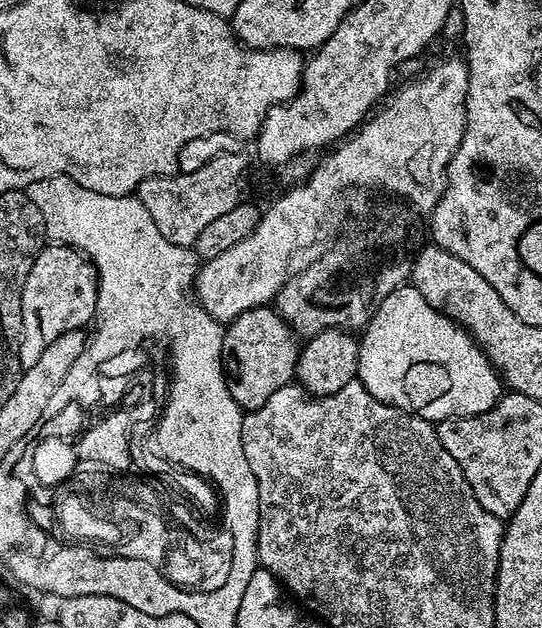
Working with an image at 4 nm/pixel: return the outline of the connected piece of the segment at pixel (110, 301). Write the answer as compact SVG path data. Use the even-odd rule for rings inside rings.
M63 175L48 177L44 181L36 181L31 187L25 188L25 193L40 209L44 217L47 236L54 243L65 243L67 247L74 247L87 256L95 269L98 270L98 300L96 301L96 324L98 323L98 336L91 338L86 344L86 379L93 379L94 370L104 369L108 363L112 363L118 355L124 353L140 353L142 363L138 363L138 371L146 371L146 375L158 375L158 379L174 379L170 383L170 399L158 399L156 405L170 405L170 411L166 411L166 419L162 419L162 427L158 427L158 451L162 455L170 455L170 459L178 459L178 463L186 463L186 467L198 467L198 471L206 471L206 475L214 475L214 479L222 479L222 475L232 473L234 477L240 477L242 471L246 471L248 457L244 457L244 441L242 440L242 408L232 401L232 393L228 393L226 384L226 372L222 370L222 337L223 324L203 309L195 295L196 280L200 260L189 247L172 245L156 224L148 209L133 194L105 195L104 193L92 193L92 189L84 189L76 181L64 178ZM168 323L172 325L173 345L164 343L164 347L152 347L150 349L136 349L140 341L136 337L142 337L146 341L158 341L154 339L154 331L166 331Z

